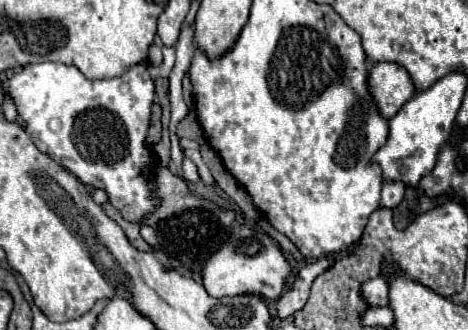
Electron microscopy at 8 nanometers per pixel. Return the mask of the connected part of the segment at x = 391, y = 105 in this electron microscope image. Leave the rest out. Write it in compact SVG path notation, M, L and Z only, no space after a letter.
M390 61L374 63L370 71L370 89L380 113L388 119L392 119L400 111L400 105L410 101L416 93L408 71L402 65Z

